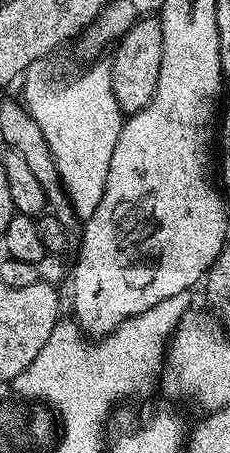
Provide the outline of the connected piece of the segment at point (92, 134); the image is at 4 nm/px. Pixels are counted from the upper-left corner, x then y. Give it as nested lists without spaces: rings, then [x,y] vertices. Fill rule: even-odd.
[[[48,56],[35,61],[27,69],[22,79],[21,98],[27,111],[37,120],[53,152],[74,213],[88,218],[104,194],[112,150],[116,147],[125,118],[113,95],[112,70],[108,61],[97,62],[73,77],[73,68],[69,63],[55,60]]]

